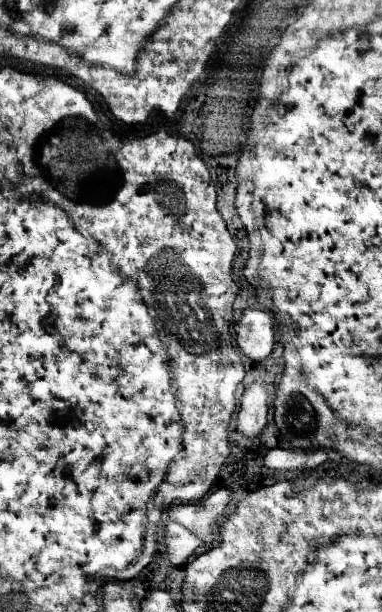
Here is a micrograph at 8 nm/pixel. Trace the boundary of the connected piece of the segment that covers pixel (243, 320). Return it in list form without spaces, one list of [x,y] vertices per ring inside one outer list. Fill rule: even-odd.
[[[244,309],[236,323],[236,343],[244,355],[252,361],[264,361],[274,347],[274,323],[272,315],[262,309]]]

